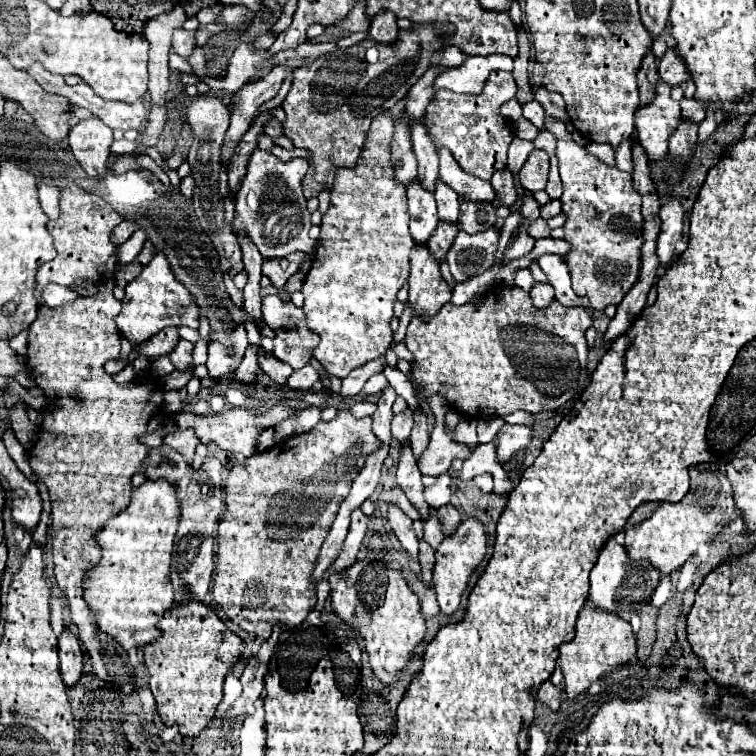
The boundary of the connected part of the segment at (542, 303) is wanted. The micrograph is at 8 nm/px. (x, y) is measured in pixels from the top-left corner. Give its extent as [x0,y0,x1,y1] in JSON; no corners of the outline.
[530,283,554,307]

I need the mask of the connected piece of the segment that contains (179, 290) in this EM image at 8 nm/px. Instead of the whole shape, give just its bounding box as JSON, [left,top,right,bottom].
[116,251,199,343]

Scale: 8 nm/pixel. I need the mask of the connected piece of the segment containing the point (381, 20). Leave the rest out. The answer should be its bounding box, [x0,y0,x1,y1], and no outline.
[370,11,398,45]

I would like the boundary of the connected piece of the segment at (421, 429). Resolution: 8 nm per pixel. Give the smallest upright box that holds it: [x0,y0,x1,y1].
[410,409,430,461]

